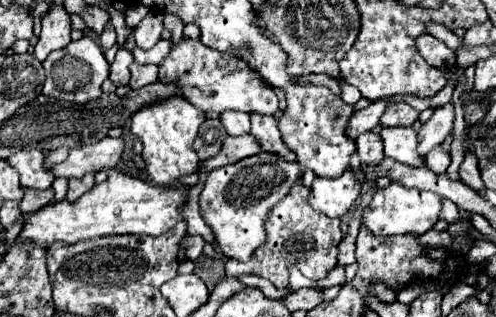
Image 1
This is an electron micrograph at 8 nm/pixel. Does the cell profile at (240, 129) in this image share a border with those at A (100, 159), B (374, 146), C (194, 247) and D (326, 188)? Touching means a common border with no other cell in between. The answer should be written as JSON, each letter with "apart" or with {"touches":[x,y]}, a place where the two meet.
{"A":"apart","B":"apart","C":"apart","D":"apart"}

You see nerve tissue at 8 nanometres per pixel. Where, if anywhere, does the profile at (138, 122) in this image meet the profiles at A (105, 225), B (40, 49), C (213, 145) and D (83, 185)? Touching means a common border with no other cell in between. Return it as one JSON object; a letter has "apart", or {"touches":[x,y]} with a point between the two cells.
{"A":{"touches":[161,186]},"B":"apart","C":{"touches":[195,140]},"D":"apart"}

